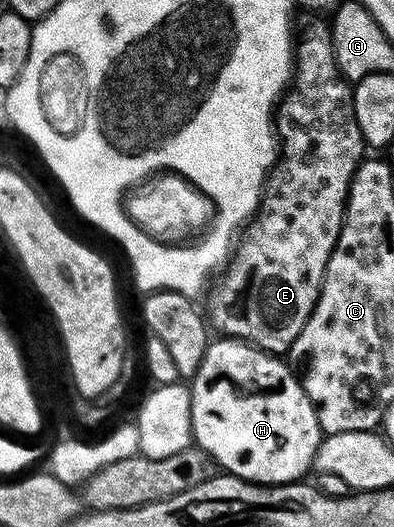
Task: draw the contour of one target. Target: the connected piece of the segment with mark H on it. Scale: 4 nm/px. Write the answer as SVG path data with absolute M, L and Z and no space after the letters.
M222 336L210 340L199 371L191 378L191 421L193 441L206 458L218 461L226 474L241 477L255 485L292 485L313 469L322 432L315 407L307 399L298 374L284 365L280 356L267 353L247 341Z

